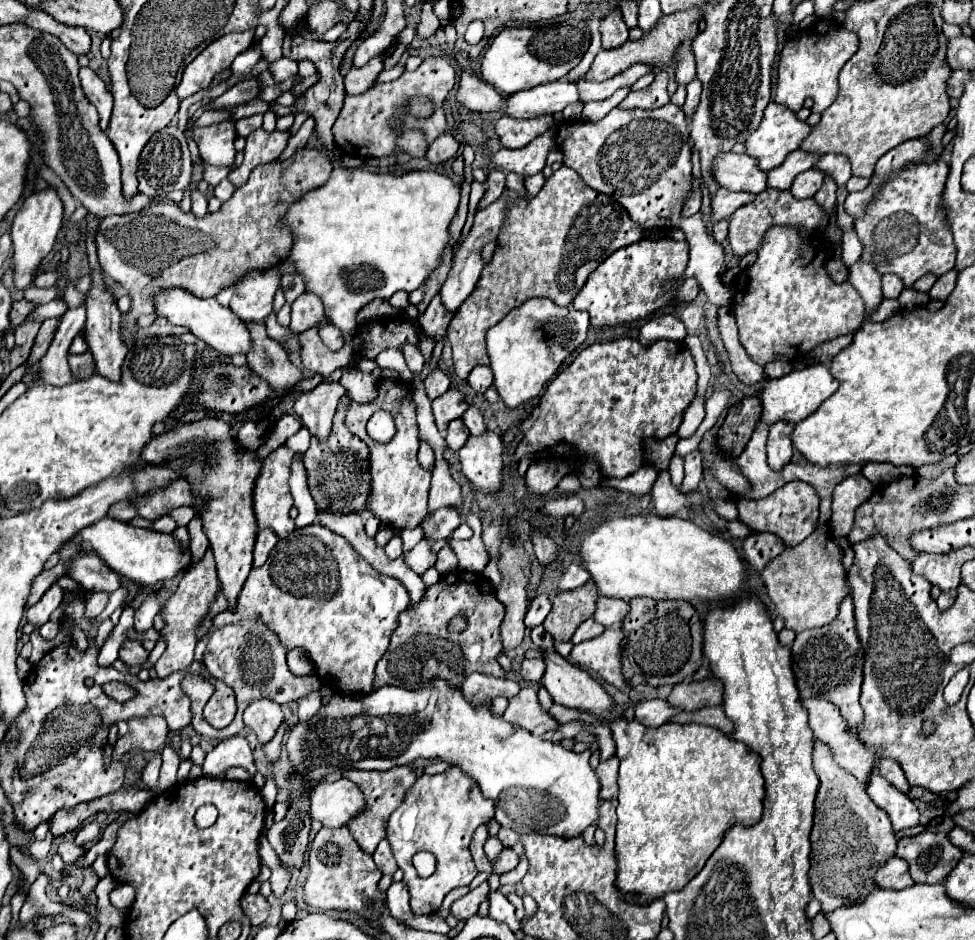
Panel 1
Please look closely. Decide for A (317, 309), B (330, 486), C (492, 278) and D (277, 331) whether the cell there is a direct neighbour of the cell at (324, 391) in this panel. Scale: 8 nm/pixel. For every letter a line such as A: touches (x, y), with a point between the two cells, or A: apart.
A: apart
B: touches (332, 423)
C: apart
D: apart

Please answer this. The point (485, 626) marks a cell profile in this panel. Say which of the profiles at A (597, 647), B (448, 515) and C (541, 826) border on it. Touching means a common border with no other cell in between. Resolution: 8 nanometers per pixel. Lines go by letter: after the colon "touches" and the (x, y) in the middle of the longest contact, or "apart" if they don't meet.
A: apart
B: apart
C: touches (421, 686)

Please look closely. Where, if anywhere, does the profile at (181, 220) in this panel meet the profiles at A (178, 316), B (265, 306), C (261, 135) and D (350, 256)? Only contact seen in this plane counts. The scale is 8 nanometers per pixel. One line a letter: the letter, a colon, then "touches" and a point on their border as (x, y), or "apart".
A: touches (179, 287)
B: touches (253, 270)
C: touches (253, 169)
D: touches (296, 201)

